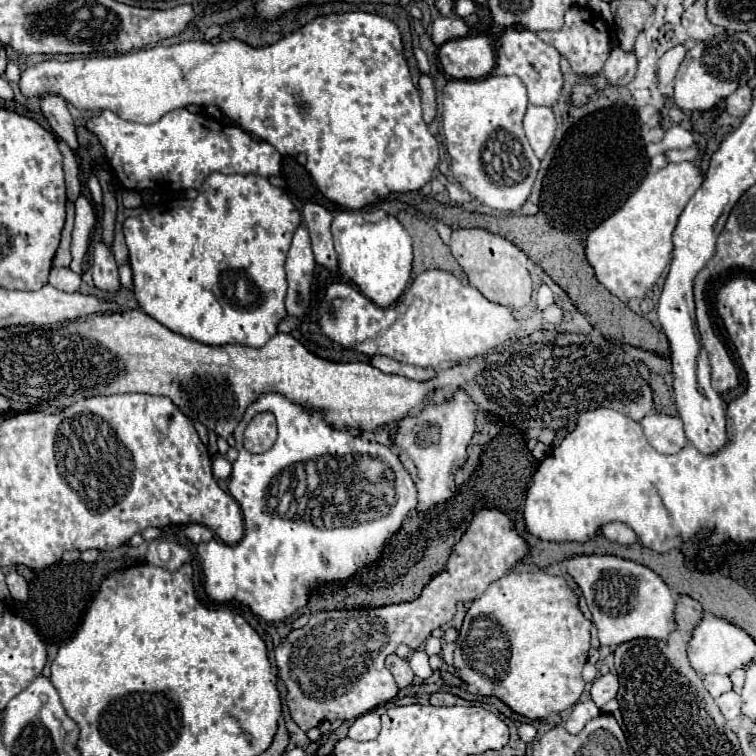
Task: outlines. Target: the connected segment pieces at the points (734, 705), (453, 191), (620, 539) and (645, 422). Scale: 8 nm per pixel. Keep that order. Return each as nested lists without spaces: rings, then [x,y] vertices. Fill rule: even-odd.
[[[726,692],[722,694],[720,698],[716,698],[716,704],[718,704],[718,708],[720,708],[720,712],[722,712],[722,716],[724,716],[726,720],[732,720],[732,718],[740,716],[742,700],[740,700],[740,696],[738,696],[736,692]]]
[[[450,184],[450,186],[446,186],[448,188],[448,194],[450,194],[450,198],[454,200],[454,202],[472,202],[474,198],[466,192],[466,190],[462,190],[458,184]]]
[[[608,522],[600,530],[610,542],[618,542],[618,544],[634,544],[634,542],[638,542],[638,536],[634,534],[634,530],[624,522]]]
[[[654,412],[642,418],[642,428],[648,442],[662,454],[676,454],[686,444],[682,420],[678,416]]]

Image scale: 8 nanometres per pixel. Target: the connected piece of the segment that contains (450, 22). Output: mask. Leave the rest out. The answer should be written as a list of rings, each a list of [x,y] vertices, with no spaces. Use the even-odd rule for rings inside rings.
[[[458,16],[438,18],[432,24],[432,42],[436,46],[442,46],[450,38],[460,38],[460,36],[466,36],[466,34],[468,34],[468,24]]]

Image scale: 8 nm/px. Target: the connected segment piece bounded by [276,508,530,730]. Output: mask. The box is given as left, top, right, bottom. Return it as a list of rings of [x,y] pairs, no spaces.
[[[482,508],[472,514],[472,522],[462,534],[462,538],[452,548],[442,572],[434,574],[430,582],[422,588],[420,596],[410,602],[380,606],[380,608],[360,608],[360,610],[332,610],[316,612],[304,628],[290,630],[290,634],[276,648],[276,668],[278,678],[286,684],[286,702],[292,720],[302,728],[310,730],[322,720],[354,720],[364,712],[370,712],[398,694],[398,686],[392,674],[386,674],[384,660],[394,654],[398,644],[408,644],[410,648],[420,648],[434,628],[444,626],[456,614],[458,602],[476,600],[484,590],[498,578],[512,572],[530,554],[528,542],[516,532],[516,524],[496,508]]]

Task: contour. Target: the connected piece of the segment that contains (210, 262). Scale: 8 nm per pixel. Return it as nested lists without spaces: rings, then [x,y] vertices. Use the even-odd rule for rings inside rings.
[[[212,174],[204,180],[202,188],[198,190],[198,198],[194,200],[182,200],[180,206],[164,206],[164,208],[152,208],[142,212],[140,216],[132,216],[124,220],[124,236],[130,250],[130,266],[134,270],[134,292],[136,300],[142,306],[144,312],[148,312],[152,318],[156,318],[160,324],[170,328],[176,334],[182,334],[186,338],[192,338],[196,342],[208,344],[208,346],[226,346],[226,344],[244,344],[252,348],[262,348],[274,334],[280,320],[284,320],[284,292],[286,292],[286,272],[284,272],[284,260],[286,252],[292,242],[292,234],[300,226],[302,218],[290,198],[276,186],[272,186],[264,176],[258,174]],[[244,276],[252,282],[252,286],[244,286]]]

